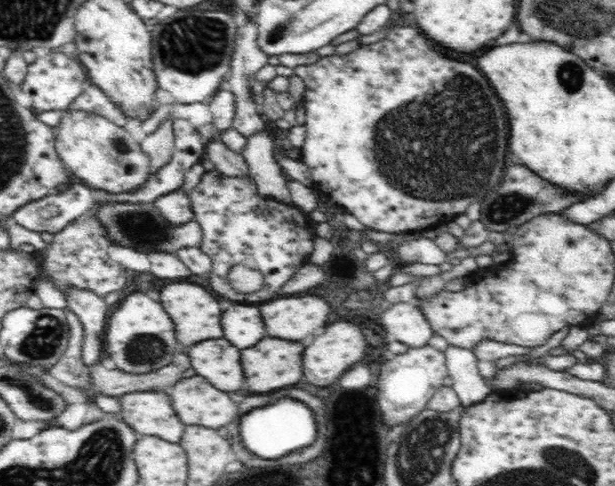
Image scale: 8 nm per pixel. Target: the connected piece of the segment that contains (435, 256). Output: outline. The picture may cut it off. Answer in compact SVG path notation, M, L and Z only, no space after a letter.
M427 238L405 241L398 246L397 252L403 262L419 262L430 265L440 265L448 262L447 253L439 249L435 242Z

